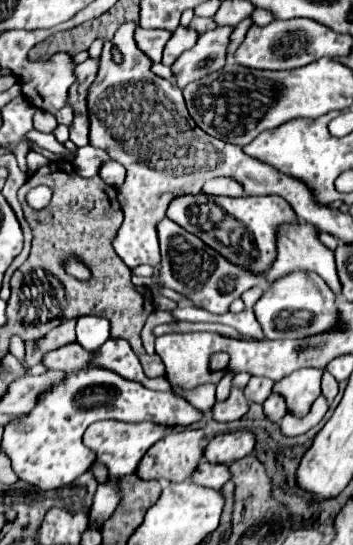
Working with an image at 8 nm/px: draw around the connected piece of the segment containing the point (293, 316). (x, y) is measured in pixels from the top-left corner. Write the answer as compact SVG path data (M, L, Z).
M297 272L277 280L275 284L269 284L255 304L255 316L269 340L307 338L335 324L335 296L319 276L311 272Z

